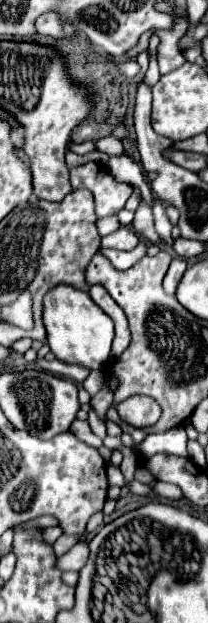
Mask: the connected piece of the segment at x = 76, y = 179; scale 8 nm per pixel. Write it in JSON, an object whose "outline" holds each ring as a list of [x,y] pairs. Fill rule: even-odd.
{"outline":[[[87,161],[71,167],[71,187],[89,189],[95,195],[95,215],[97,219],[117,215],[131,195],[129,183],[119,183],[111,173],[95,161]]]}

